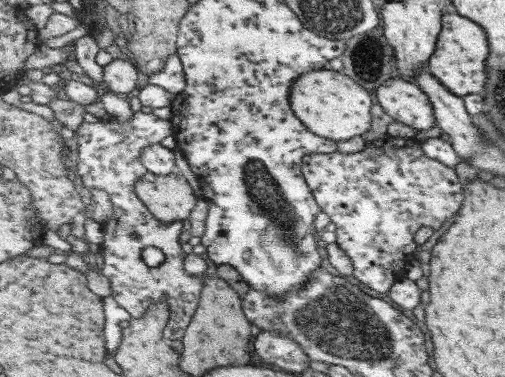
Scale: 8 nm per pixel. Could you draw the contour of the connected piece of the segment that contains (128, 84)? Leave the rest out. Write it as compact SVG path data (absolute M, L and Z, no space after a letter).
M115 59L105 66L105 82L111 90L130 97L141 80L139 71L132 60Z

